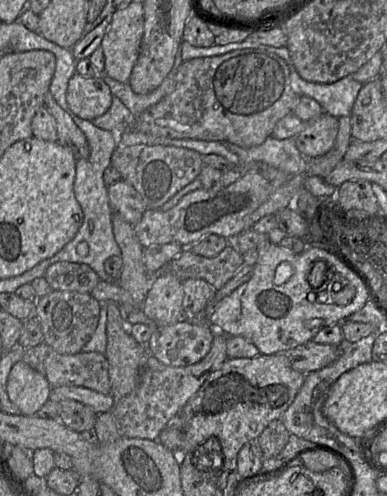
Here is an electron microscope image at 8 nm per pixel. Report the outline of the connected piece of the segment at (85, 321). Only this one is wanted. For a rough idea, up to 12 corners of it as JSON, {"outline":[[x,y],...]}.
{"outline":[[53,290],[35,302],[43,343],[81,352],[96,330],[100,302]]}

